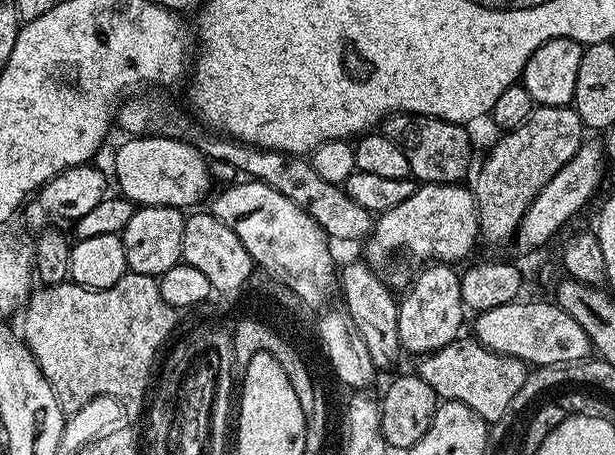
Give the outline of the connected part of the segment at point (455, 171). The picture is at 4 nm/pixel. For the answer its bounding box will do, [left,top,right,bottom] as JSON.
[380,111,470,185]

